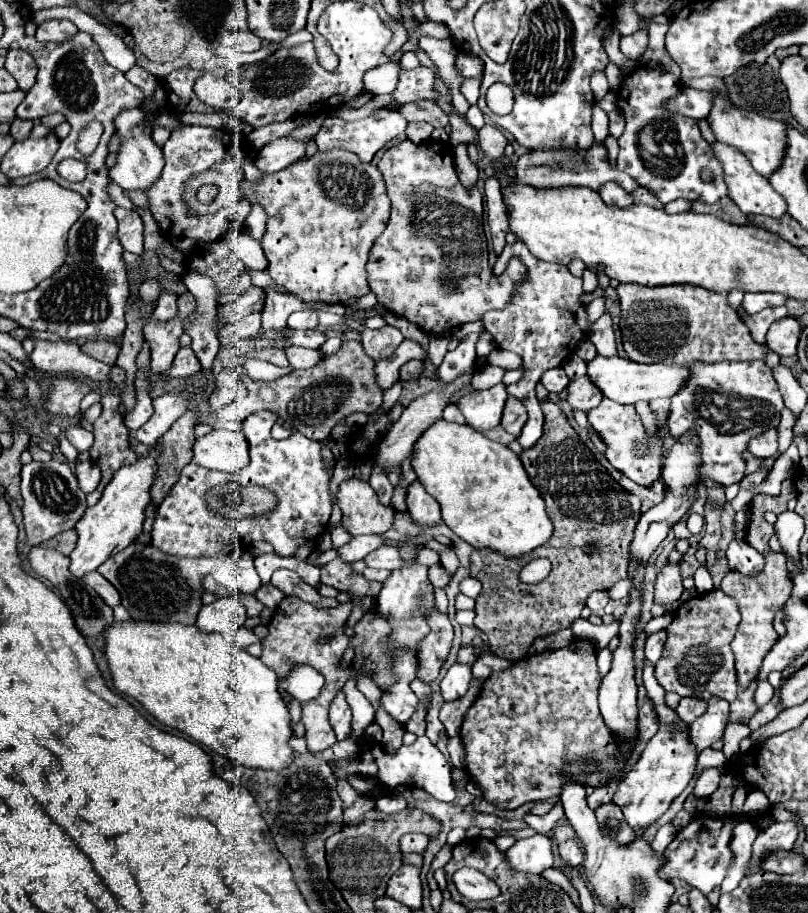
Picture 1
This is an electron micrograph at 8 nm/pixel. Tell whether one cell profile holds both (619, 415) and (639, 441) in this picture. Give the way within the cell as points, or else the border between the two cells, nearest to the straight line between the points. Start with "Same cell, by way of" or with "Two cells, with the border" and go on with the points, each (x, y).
Same cell, by way of (630, 425)

